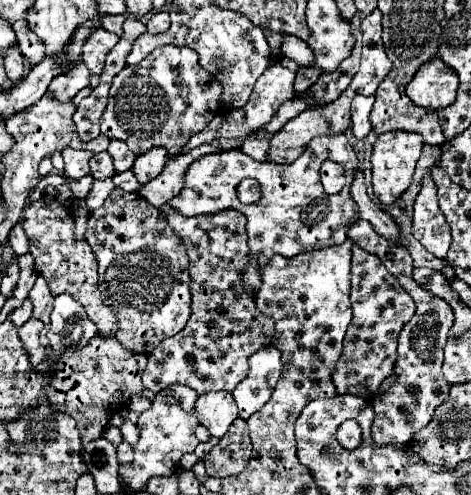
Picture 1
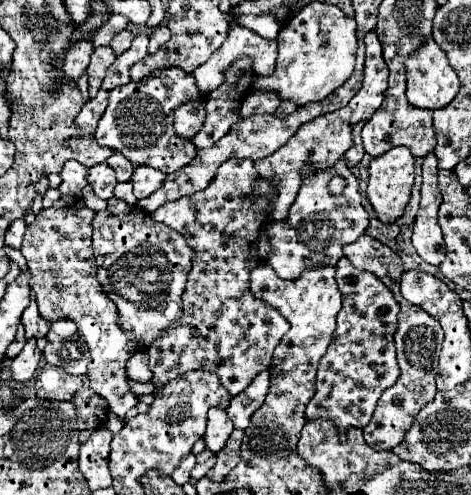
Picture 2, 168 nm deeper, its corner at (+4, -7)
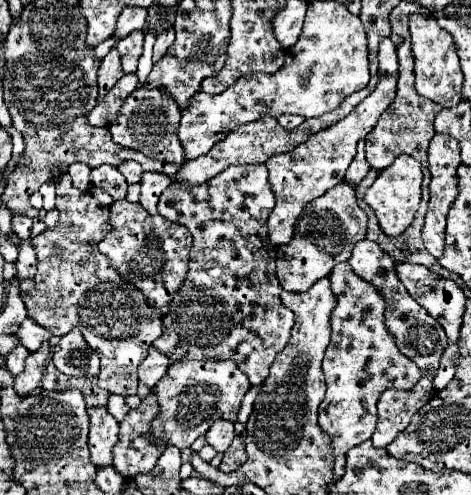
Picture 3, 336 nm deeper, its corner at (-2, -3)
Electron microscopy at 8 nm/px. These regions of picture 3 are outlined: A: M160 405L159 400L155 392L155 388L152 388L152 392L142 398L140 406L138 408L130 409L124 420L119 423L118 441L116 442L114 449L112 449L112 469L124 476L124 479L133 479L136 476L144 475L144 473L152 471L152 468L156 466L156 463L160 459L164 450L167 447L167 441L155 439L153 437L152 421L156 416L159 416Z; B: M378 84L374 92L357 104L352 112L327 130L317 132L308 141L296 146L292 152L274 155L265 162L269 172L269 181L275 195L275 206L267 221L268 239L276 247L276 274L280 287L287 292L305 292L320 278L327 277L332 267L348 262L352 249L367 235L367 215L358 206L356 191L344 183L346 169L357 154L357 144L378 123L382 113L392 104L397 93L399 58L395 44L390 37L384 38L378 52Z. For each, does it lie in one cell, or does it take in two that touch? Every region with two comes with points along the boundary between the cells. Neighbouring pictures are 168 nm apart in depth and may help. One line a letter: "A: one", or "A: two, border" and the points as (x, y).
A: one
B: two, border (342, 181), (309, 202), (302, 209), (291, 239), (276, 247)

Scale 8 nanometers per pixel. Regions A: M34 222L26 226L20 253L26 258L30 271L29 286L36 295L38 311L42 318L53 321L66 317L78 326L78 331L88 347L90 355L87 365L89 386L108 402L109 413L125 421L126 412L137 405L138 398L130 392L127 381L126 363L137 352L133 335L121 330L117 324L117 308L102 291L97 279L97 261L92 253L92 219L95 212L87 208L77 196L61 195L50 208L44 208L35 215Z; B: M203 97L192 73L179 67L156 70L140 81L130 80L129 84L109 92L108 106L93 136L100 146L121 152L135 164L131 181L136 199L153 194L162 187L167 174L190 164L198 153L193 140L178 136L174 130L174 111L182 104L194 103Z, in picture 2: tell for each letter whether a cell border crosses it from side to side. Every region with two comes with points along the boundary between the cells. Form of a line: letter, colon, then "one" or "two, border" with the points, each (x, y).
A: one
B: two, border (135, 166), (143, 164), (156, 167), (166, 174)

